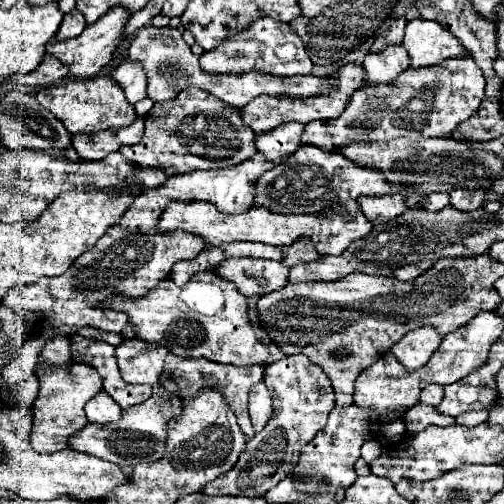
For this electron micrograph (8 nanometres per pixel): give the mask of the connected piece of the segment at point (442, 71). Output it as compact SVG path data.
M470 54L460 56L456 60L444 60L444 64L438 64L438 66L408 68L390 84L358 88L352 94L350 106L346 106L346 110L336 120L318 120L318 122L308 124L302 136L302 144L314 144L314 146L320 146L322 150L332 152L348 142L390 140L390 138L400 138L400 136L408 140L424 140L430 136L450 136L460 122L476 114L476 108L480 108L484 100L484 86L486 86L484 76Z

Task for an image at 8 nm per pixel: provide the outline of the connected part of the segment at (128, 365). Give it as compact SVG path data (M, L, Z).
M126 338L116 348L118 368L126 382L130 384L158 383L164 370L166 346L163 344L148 343L140 338Z

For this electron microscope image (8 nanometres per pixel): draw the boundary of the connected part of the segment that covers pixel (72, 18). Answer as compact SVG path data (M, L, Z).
M72 10L72 12L68 12L64 16L64 20L62 20L62 24L60 24L54 40L56 42L62 42L62 40L68 40L68 38L76 38L76 36L82 34L84 28L86 28L84 16L78 10Z

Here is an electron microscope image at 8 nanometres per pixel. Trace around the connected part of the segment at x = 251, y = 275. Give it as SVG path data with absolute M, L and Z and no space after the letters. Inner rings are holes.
M224 260L224 264L216 268L216 274L224 280L234 282L242 296L262 296L288 284L288 268L272 260Z

